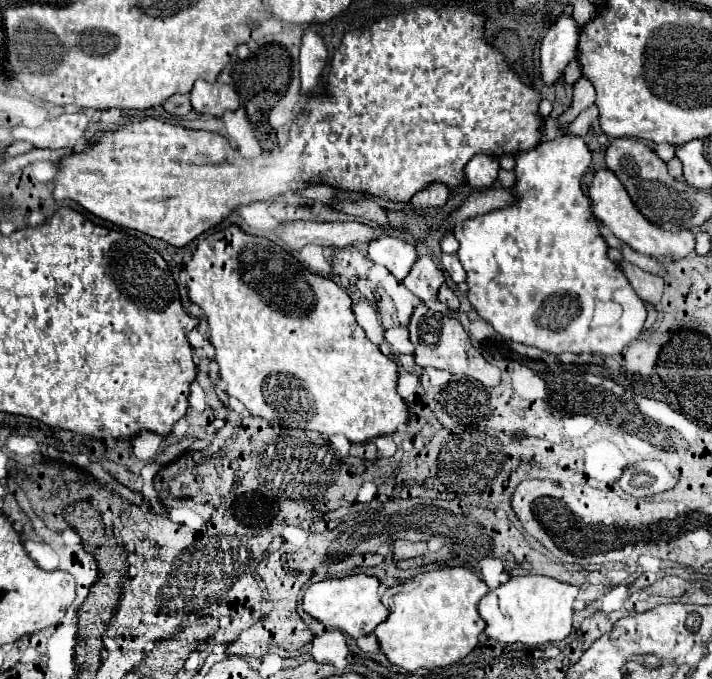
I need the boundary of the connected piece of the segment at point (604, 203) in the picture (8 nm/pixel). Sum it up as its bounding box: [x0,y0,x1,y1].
[588,170,694,258]

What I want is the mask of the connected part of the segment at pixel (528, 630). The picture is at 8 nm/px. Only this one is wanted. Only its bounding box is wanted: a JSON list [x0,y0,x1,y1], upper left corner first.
[478,576,578,646]

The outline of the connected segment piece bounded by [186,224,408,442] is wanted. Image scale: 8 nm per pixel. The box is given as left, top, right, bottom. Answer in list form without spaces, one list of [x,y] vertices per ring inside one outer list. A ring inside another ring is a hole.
[[[232,224],[230,228],[224,228],[220,232],[214,232],[214,234],[202,238],[198,242],[196,250],[192,252],[190,262],[186,264],[188,298],[194,304],[198,304],[206,314],[206,320],[208,320],[208,326],[210,326],[210,342],[216,348],[216,358],[214,360],[220,366],[220,378],[226,384],[226,394],[232,396],[232,398],[238,398],[252,416],[262,416],[266,420],[280,420],[290,428],[316,430],[324,436],[344,434],[350,442],[366,442],[366,440],[372,440],[380,434],[392,434],[398,428],[398,424],[404,424],[408,420],[406,404],[400,398],[400,394],[396,392],[396,378],[398,378],[396,362],[392,358],[384,356],[380,352],[380,348],[366,338],[364,330],[354,320],[350,296],[336,282],[332,282],[330,278],[322,278],[318,274],[308,272],[292,254],[288,254],[288,252],[276,254],[274,248],[276,248],[274,242],[250,236],[250,234],[242,232],[240,226]]]

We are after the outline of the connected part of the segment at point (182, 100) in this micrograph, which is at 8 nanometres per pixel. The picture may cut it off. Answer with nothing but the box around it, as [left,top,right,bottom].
[164,94,192,116]

